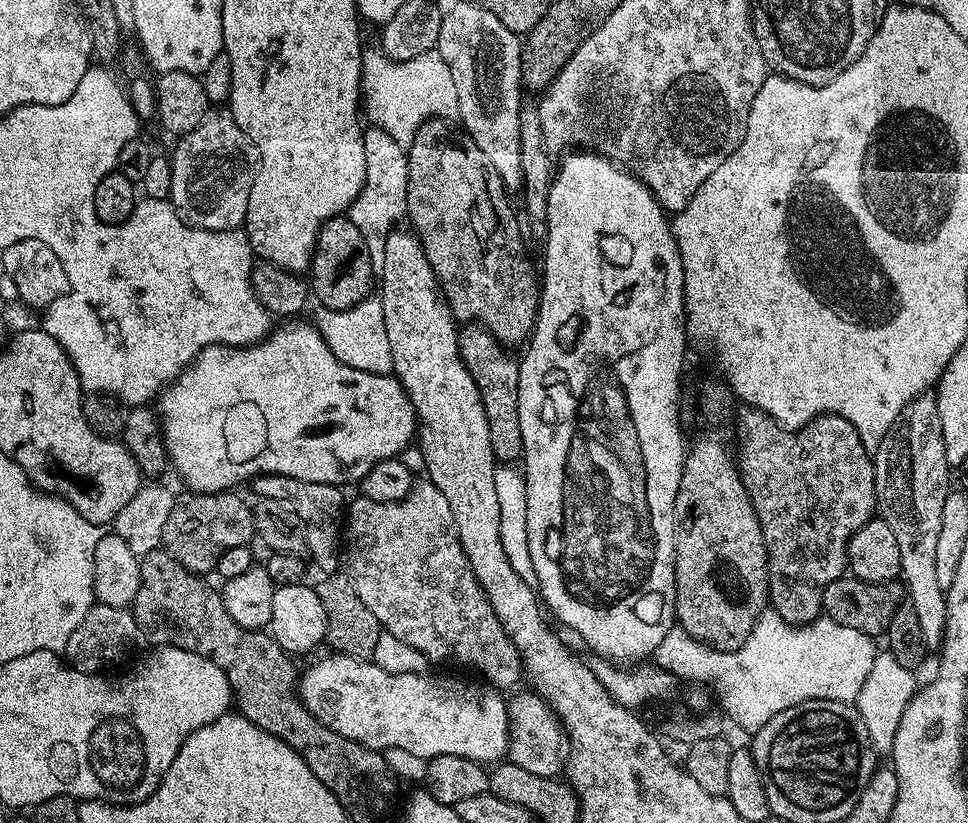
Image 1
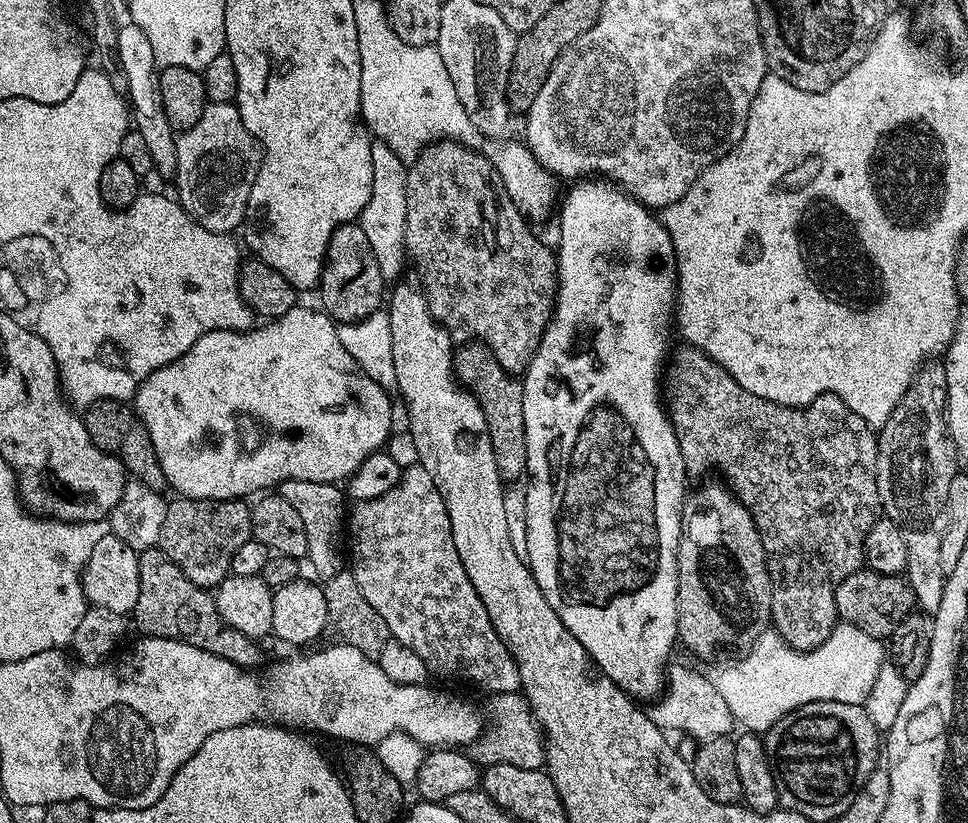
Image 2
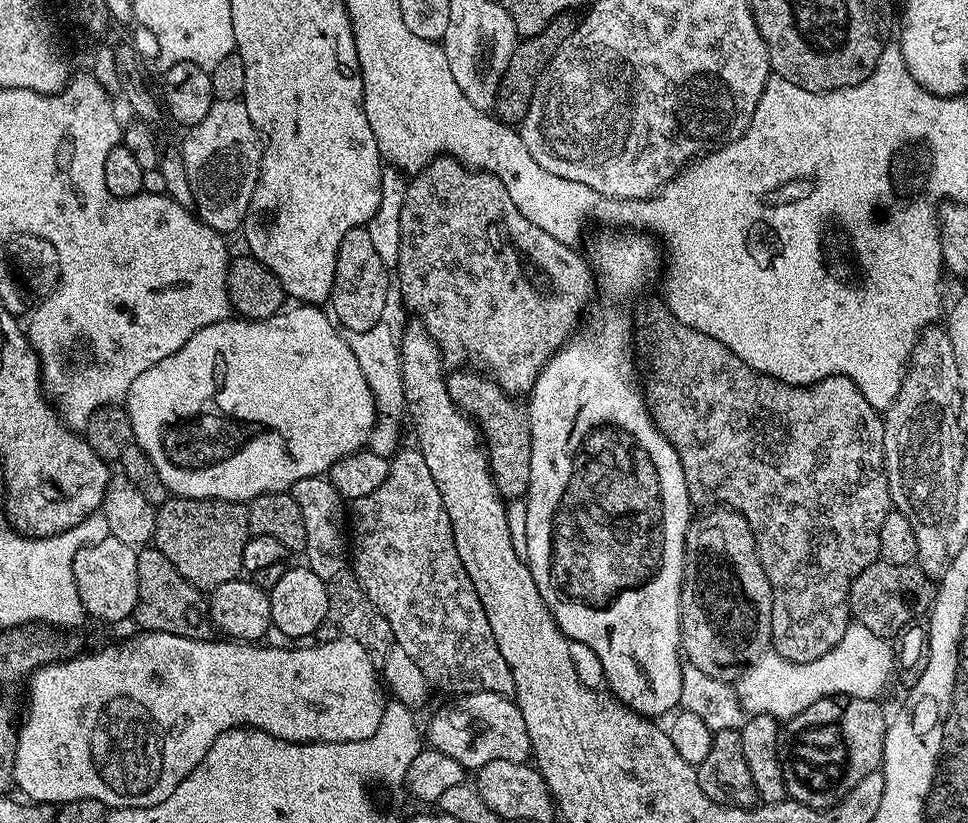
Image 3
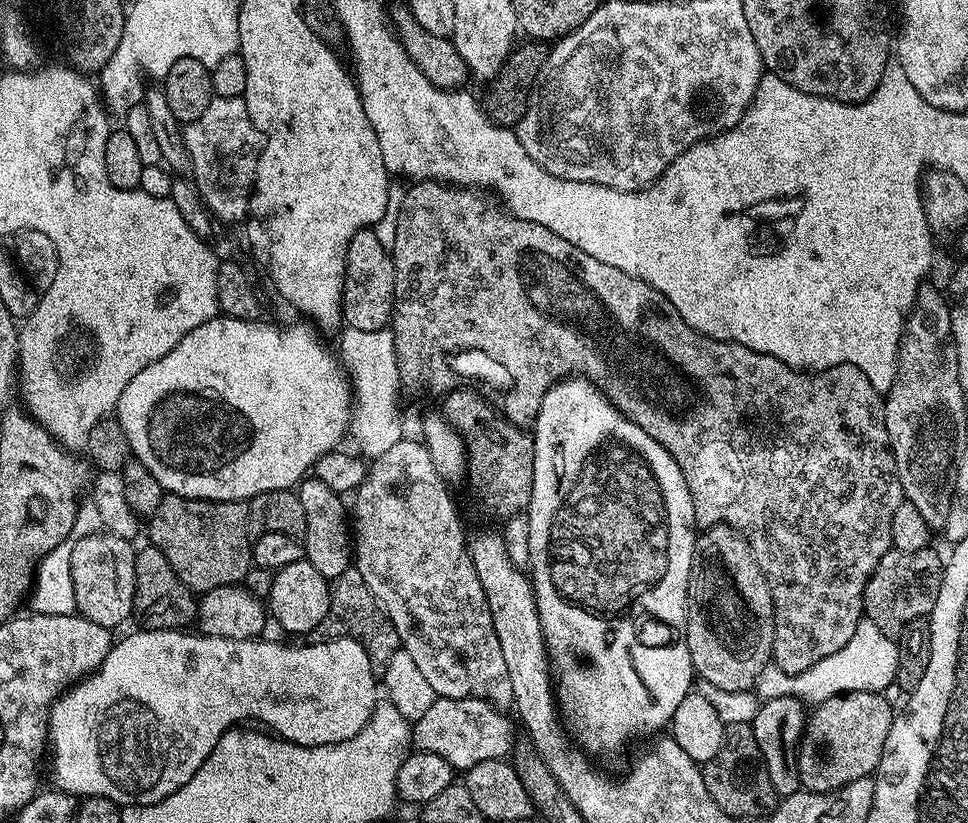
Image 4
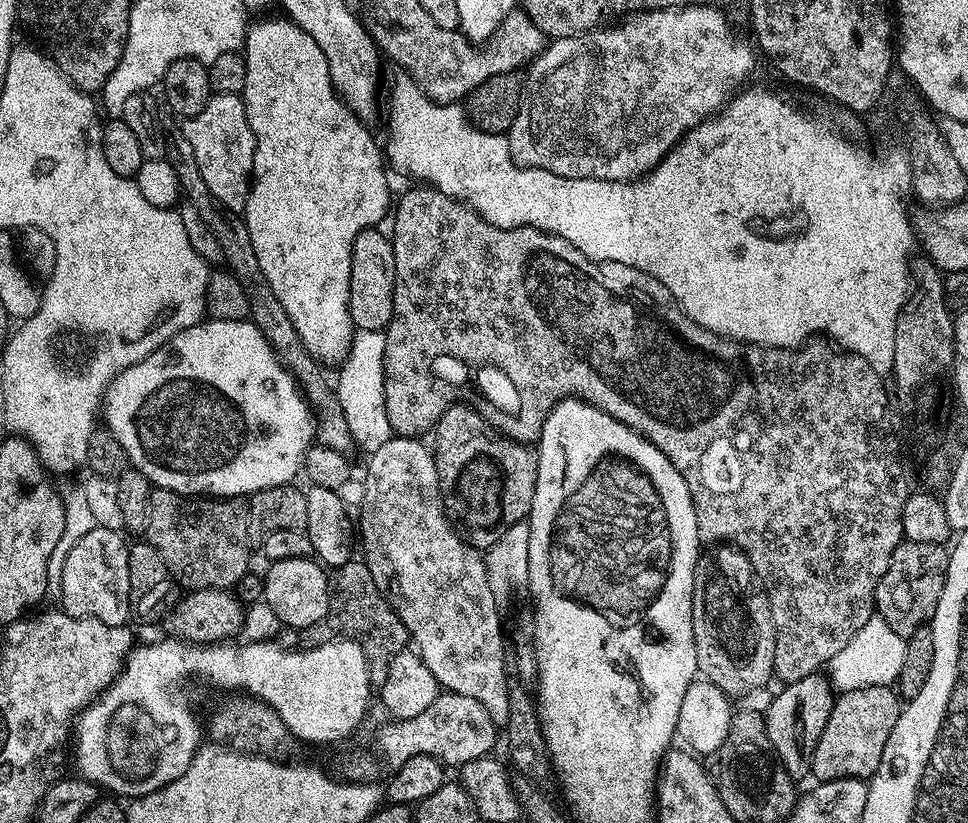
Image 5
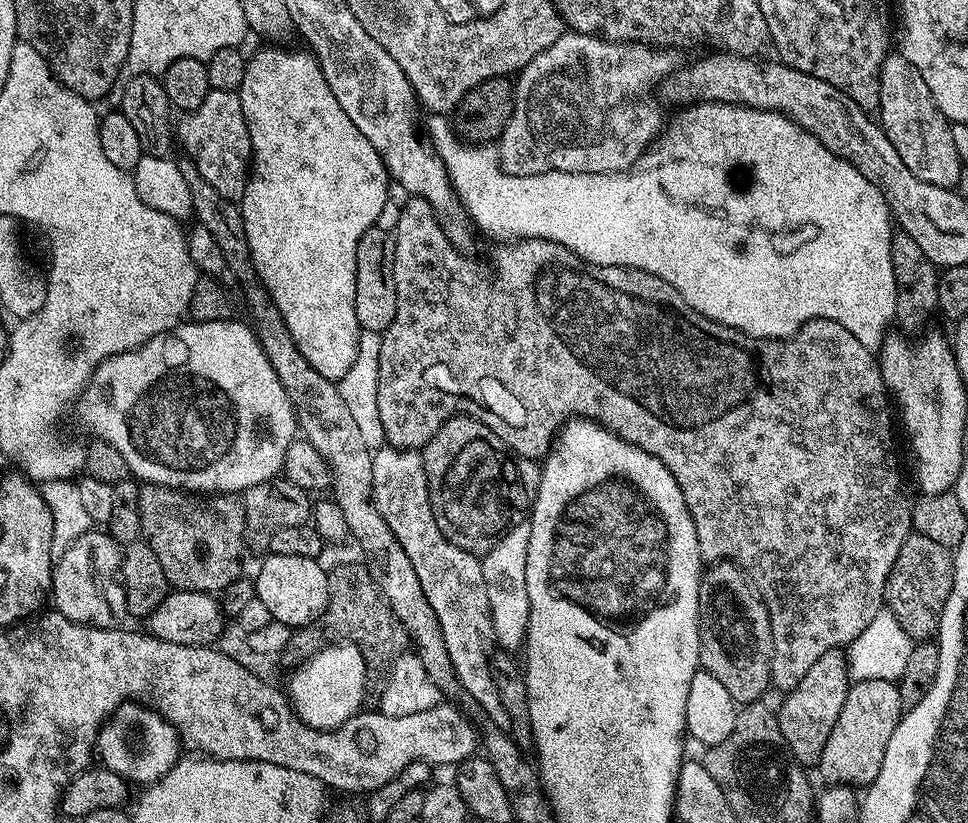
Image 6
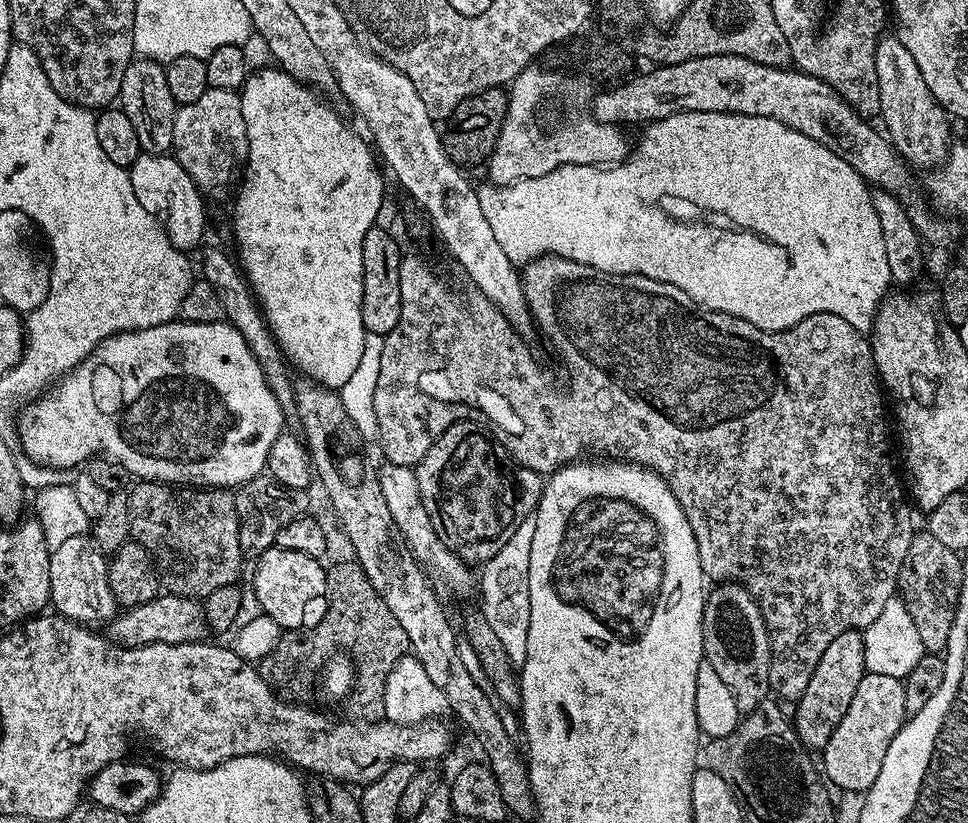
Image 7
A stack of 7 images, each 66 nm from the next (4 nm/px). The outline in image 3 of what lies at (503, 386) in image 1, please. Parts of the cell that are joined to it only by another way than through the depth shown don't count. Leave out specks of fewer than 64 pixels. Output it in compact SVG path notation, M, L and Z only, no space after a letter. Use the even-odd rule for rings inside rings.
M452 370L446 376L446 390L450 398L467 416L476 421L488 449L488 459L496 489L505 501L527 497L530 482L530 450L532 423L523 403L515 404L513 397L502 390L491 376L480 370Z

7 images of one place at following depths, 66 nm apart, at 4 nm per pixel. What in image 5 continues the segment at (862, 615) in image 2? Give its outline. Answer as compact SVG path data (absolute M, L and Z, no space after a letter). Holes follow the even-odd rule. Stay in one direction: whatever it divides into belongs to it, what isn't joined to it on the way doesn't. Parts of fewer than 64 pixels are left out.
M904 540L896 547L890 558L890 566L886 566L886 574L882 574L876 587L874 605L875 611L890 626L890 630L907 634L931 621L948 573L949 555L949 549L944 544Z

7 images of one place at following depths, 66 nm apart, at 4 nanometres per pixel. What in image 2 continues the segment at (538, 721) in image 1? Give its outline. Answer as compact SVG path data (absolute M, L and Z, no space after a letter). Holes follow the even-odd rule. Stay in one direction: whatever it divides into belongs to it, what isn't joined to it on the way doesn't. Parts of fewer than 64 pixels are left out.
M519 691L514 693L498 693L491 697L488 708L492 711L492 725L485 727L470 748L473 760L481 765L509 764L522 766L522 770L543 769L545 738L540 731L540 723L532 715L532 707Z

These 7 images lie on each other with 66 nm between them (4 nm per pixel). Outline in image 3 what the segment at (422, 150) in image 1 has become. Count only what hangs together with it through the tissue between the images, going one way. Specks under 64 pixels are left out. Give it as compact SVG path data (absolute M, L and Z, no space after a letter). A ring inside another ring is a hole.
M438 156L427 164L421 172L415 173L407 181L407 188L401 206L401 249L398 250L394 276L395 279L396 276L400 279L400 296L404 299L405 306L417 316L413 317L429 332L433 342L440 347L441 353L446 354L449 365L452 363L452 366L464 366L467 365L464 363L469 360L472 363L469 365L475 366L491 376L498 386L502 386L504 392L509 394L524 392L524 394L528 394L531 393L534 382L546 366L548 359L562 345L568 343L570 337L577 331L582 320L582 313L589 307L588 299L592 296L594 272L589 261L585 257L583 260L575 252L576 250L573 245L558 242L558 238L546 234L546 230L538 230L538 226L534 226L534 222L530 222L530 218L522 215L518 210L518 206L514 206L506 186L502 186L502 182L493 172L466 168L452 156Z

